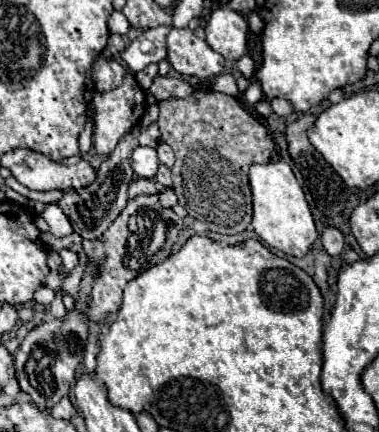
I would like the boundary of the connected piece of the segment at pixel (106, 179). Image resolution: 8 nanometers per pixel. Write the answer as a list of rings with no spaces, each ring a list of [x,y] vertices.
[[[132,129],[128,135],[122,137],[122,141],[116,145],[116,149],[104,157],[96,179],[86,185],[80,193],[64,193],[62,199],[58,199],[58,205],[64,209],[64,213],[68,213],[68,219],[72,221],[74,231],[82,237],[82,239],[96,239],[100,237],[100,233],[104,233],[104,229],[108,229],[108,225],[118,217],[118,213],[124,209],[126,201],[128,201],[128,185],[134,177],[132,165],[130,165],[130,155],[132,149],[138,147],[138,135],[140,129]]]

